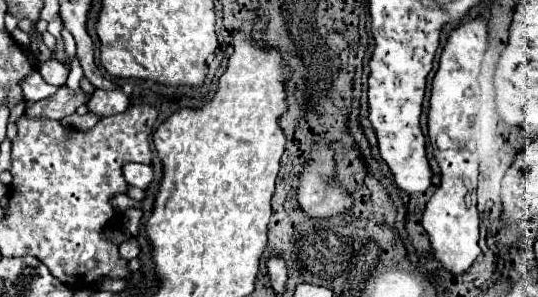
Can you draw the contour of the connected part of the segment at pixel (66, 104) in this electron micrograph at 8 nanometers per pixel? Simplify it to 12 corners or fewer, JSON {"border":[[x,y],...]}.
{"border":[[66,85],[52,97],[30,103],[32,117],[64,119],[92,95]]}

